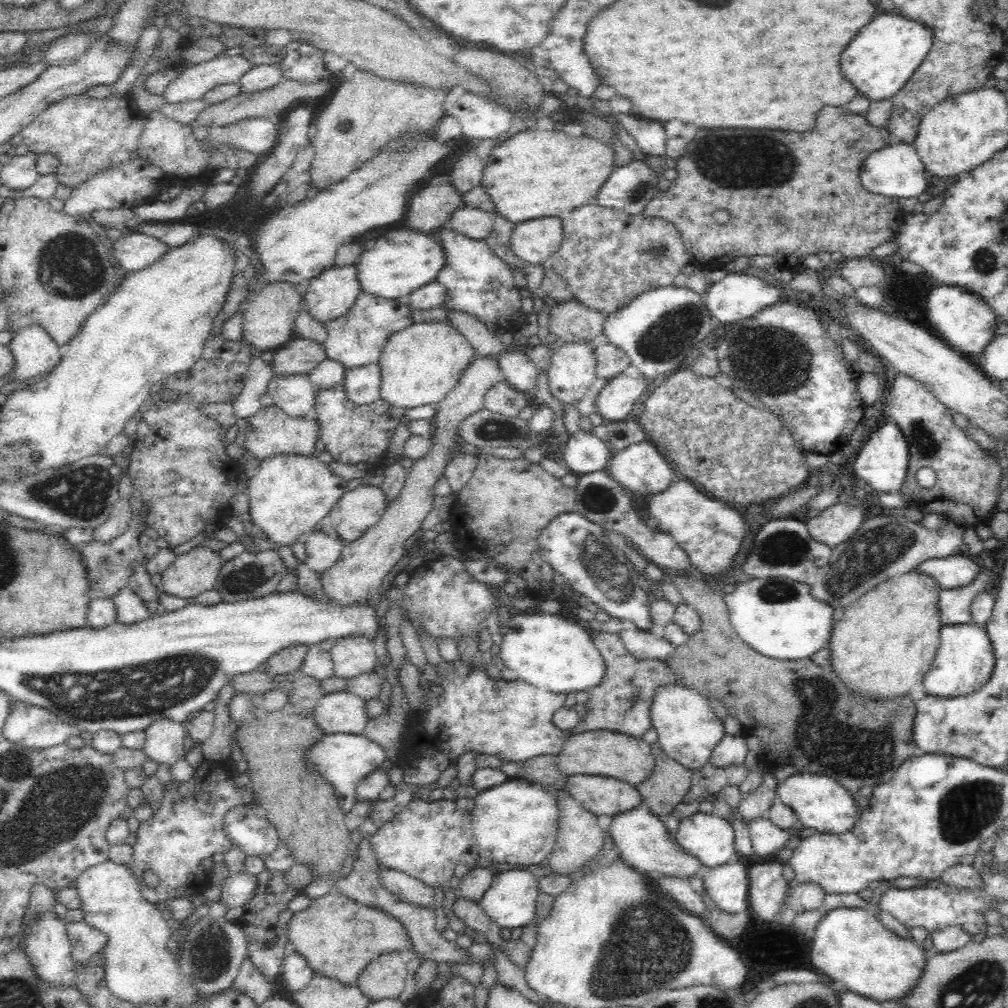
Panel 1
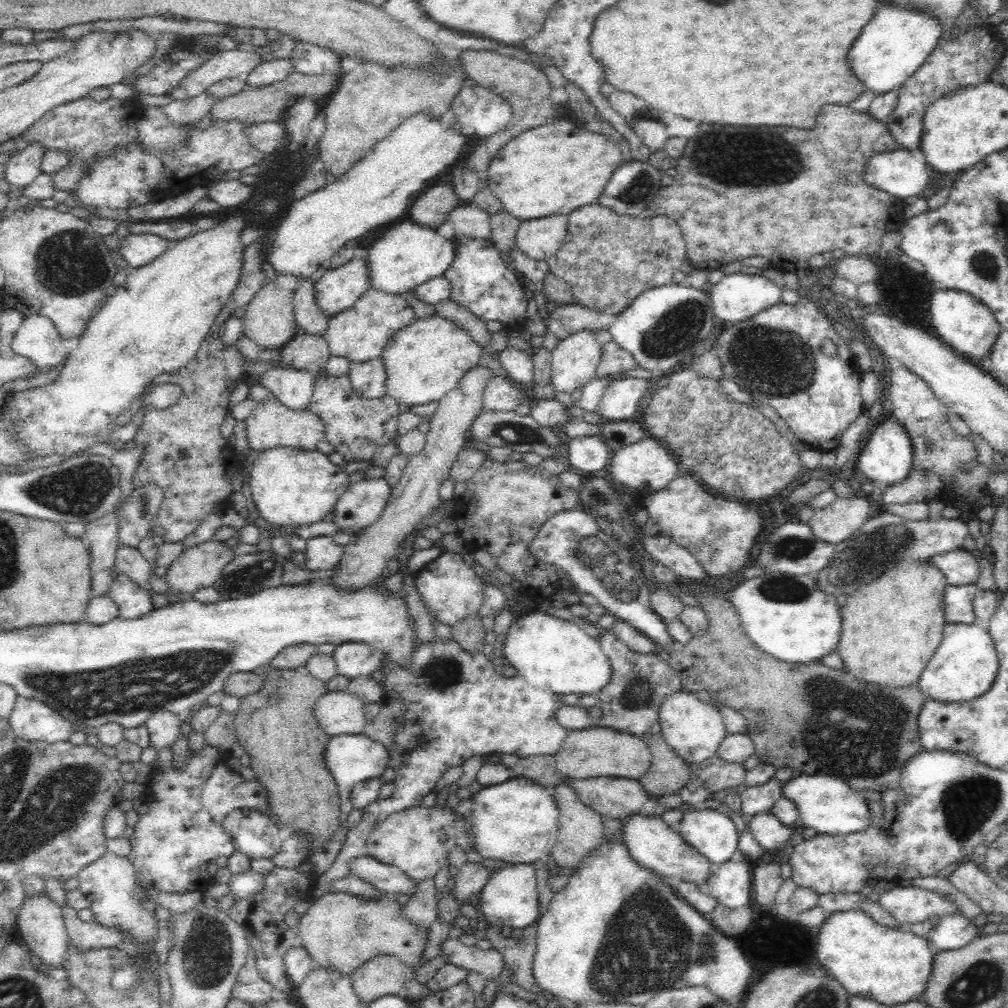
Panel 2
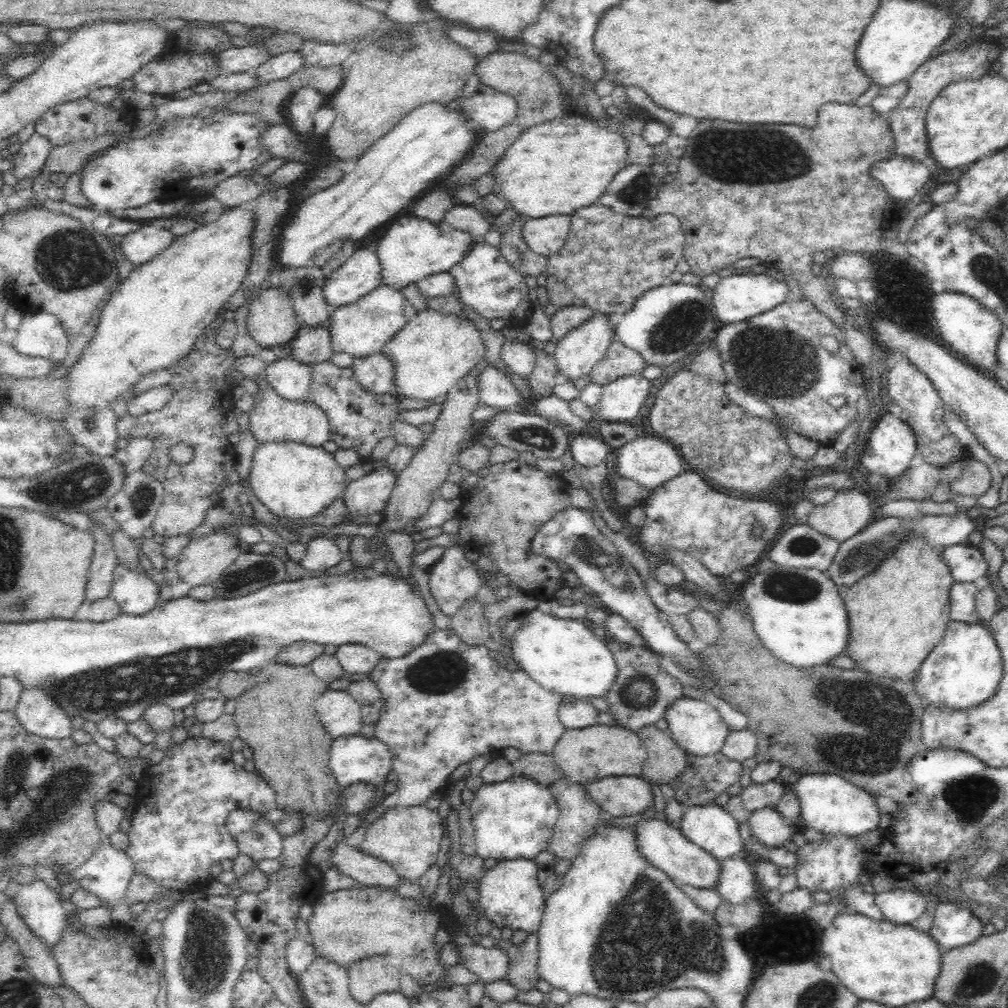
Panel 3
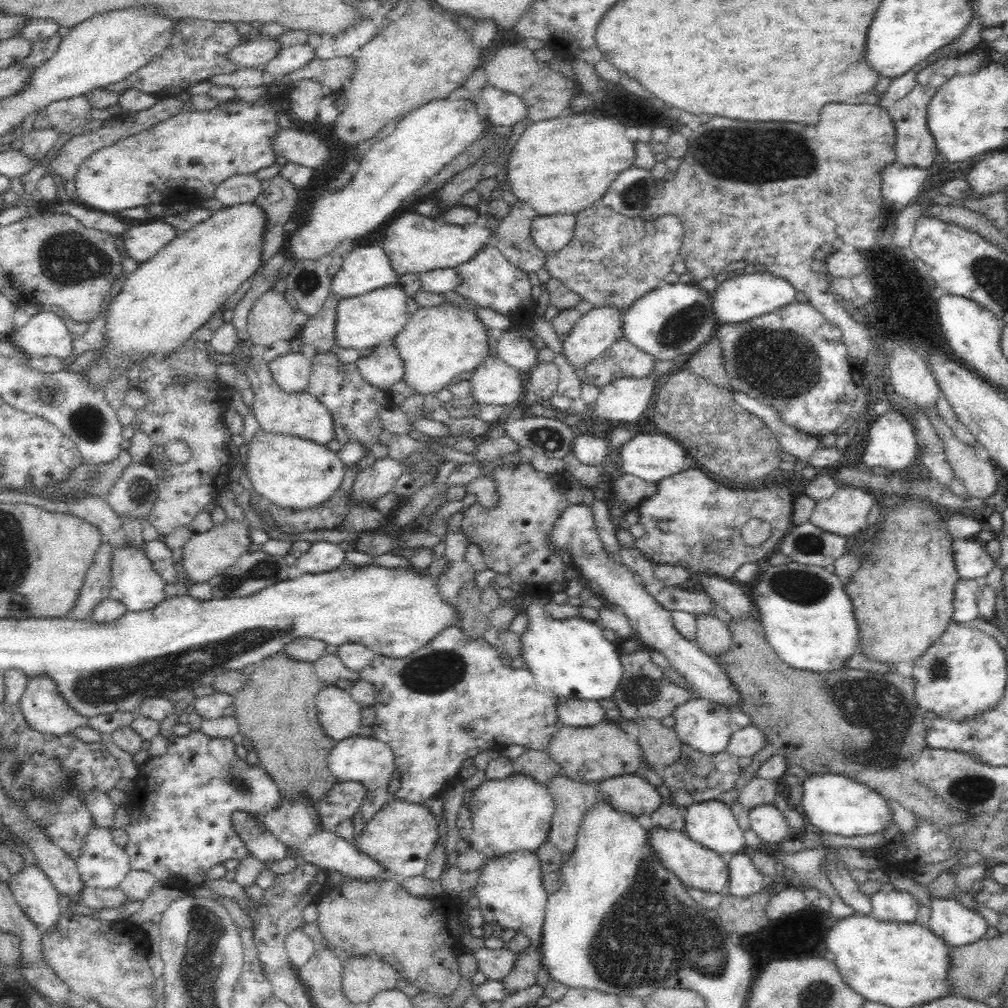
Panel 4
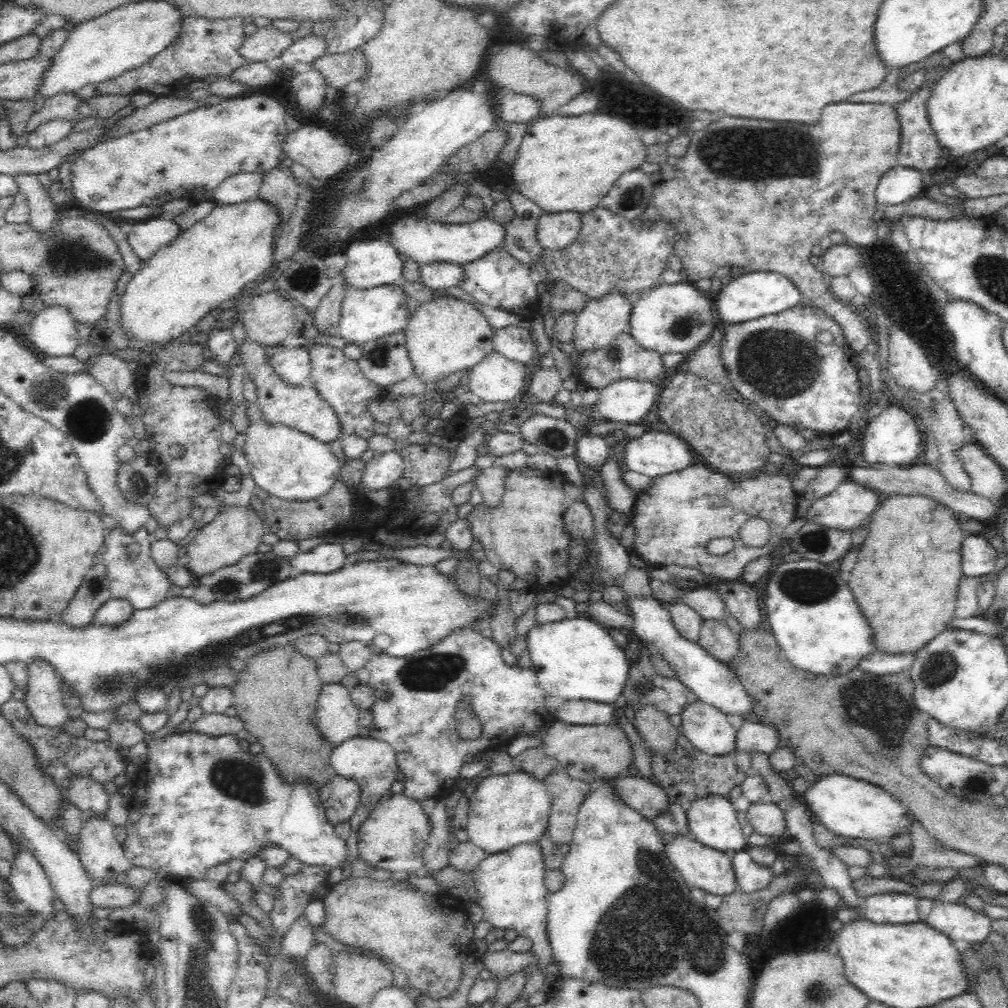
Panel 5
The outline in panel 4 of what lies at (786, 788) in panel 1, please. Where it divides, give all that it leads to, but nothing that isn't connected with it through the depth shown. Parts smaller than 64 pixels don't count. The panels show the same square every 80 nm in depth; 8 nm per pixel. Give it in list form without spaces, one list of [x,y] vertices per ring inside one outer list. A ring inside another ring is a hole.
[[[816,774],[802,780],[802,798],[799,805],[808,824],[822,832],[840,836],[874,834],[890,826],[892,813],[886,798],[855,780],[838,774]]]

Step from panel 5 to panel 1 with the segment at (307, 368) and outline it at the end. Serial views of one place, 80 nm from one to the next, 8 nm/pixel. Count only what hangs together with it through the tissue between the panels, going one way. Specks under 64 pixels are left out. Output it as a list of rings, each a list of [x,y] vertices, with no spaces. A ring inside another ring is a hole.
[[[273,376],[267,390],[276,407],[280,407],[289,417],[305,417],[315,408],[315,394],[309,376]]]

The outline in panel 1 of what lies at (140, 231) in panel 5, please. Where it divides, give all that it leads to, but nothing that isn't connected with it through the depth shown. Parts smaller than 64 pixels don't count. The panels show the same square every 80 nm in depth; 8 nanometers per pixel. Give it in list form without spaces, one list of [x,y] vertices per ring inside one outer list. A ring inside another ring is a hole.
[[[137,231],[121,237],[111,244],[117,264],[129,273],[154,264],[169,250],[169,246],[159,242],[156,238]]]

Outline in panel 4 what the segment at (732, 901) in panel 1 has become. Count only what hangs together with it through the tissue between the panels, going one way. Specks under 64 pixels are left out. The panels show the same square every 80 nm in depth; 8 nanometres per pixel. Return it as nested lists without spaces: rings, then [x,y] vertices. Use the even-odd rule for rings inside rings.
[[[736,854],[726,859],[728,865],[728,882],[724,894],[742,898],[756,894],[768,886],[764,875],[752,864],[750,856]]]

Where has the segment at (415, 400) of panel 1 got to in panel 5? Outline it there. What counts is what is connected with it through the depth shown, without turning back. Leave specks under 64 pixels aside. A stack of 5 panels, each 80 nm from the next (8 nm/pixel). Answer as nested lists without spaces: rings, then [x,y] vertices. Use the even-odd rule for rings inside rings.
[[[452,295],[434,297],[428,302],[418,305],[416,312],[408,319],[407,325],[403,328],[404,345],[406,353],[412,361],[412,376],[416,376],[424,382],[427,387],[436,387],[436,382],[459,372],[460,370],[470,370],[478,364],[488,353],[493,350],[494,329],[488,324],[488,320],[472,305],[472,303],[459,300]]]

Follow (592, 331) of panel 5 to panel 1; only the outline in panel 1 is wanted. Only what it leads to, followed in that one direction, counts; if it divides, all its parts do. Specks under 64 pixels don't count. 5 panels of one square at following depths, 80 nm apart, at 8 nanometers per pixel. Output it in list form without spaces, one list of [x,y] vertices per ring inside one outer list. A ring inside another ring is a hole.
[[[584,341],[565,343],[552,352],[550,364],[546,370],[549,380],[550,393],[557,398],[562,405],[575,406],[582,397],[588,396],[588,390],[592,388],[596,378],[596,357],[593,346]]]

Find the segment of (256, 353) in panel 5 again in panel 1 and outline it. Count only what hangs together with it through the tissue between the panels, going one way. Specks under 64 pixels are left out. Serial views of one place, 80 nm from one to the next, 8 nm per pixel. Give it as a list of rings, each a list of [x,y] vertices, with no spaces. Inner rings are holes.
[[[276,405],[260,407],[255,415],[248,417],[250,431],[245,439],[245,453],[252,454],[257,461],[263,461],[274,455],[308,456],[315,454],[314,444],[318,440],[319,428],[317,421],[308,420],[306,417],[289,417]]]

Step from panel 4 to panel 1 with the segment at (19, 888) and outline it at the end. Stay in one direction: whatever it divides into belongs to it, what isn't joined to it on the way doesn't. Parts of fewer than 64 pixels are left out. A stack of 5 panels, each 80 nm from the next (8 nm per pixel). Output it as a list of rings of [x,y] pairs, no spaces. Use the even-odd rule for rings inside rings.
[[[53,910],[42,913],[39,919],[29,926],[25,934],[24,951],[32,963],[36,977],[42,979],[46,985],[62,989],[75,986],[73,982],[76,976],[76,962],[71,957],[71,942],[67,935],[67,924],[64,923],[64,919],[59,920]]]

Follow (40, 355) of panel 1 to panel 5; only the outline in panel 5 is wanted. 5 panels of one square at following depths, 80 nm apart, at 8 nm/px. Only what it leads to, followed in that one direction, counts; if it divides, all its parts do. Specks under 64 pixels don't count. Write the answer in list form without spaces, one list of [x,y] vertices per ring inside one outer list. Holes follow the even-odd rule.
[[[60,305],[46,307],[24,328],[22,338],[28,348],[45,356],[72,356],[78,346],[75,321]]]

